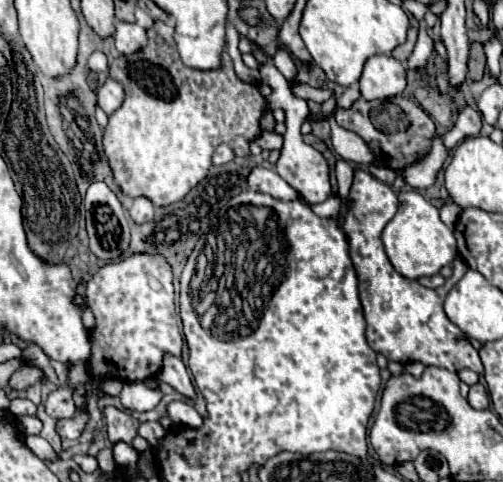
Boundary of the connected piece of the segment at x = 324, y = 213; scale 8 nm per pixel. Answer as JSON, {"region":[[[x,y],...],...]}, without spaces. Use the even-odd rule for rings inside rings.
{"region":[[[331,195],[327,201],[323,201],[319,205],[311,205],[313,213],[317,213],[319,217],[325,217],[325,219],[335,217],[337,211],[339,211],[339,207],[341,207],[341,199],[337,195]]]}

